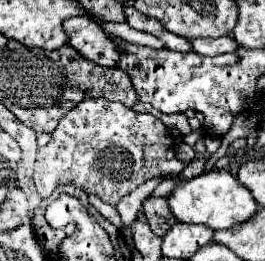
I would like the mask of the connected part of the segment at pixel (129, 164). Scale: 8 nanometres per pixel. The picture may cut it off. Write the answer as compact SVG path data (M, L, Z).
M87 98L59 120L51 142L37 152L33 182L43 198L65 182L73 182L89 194L97 194L111 206L151 178L177 176L187 162L176 156L174 141L161 120L135 112L119 102Z

